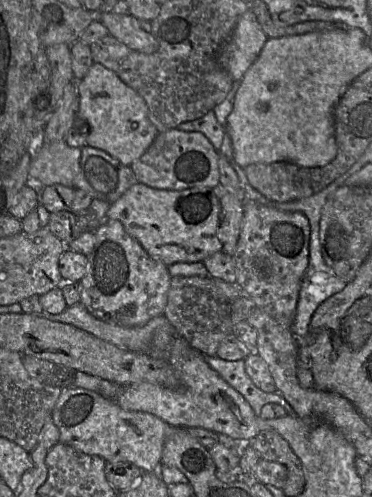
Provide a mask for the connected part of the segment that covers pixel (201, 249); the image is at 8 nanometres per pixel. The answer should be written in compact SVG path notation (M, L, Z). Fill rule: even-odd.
M135 183L117 201L110 204L106 217L120 221L125 231L137 240L152 258L170 266L180 262L203 262L211 255L222 252L223 245L218 238L220 212L220 199L212 188L193 187L184 190L167 190Z

